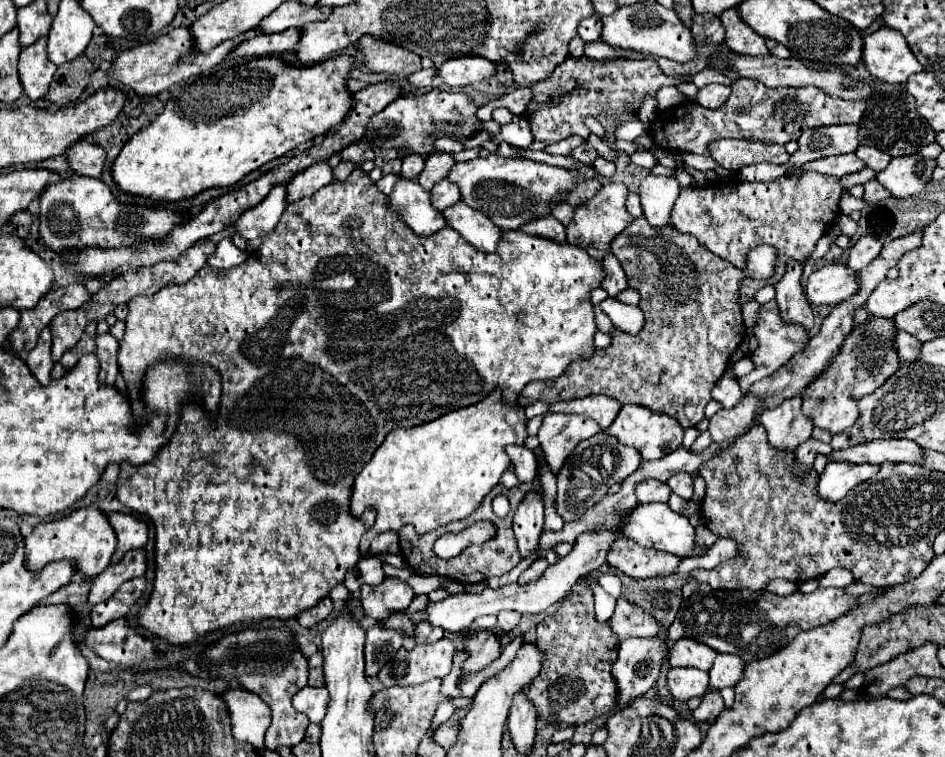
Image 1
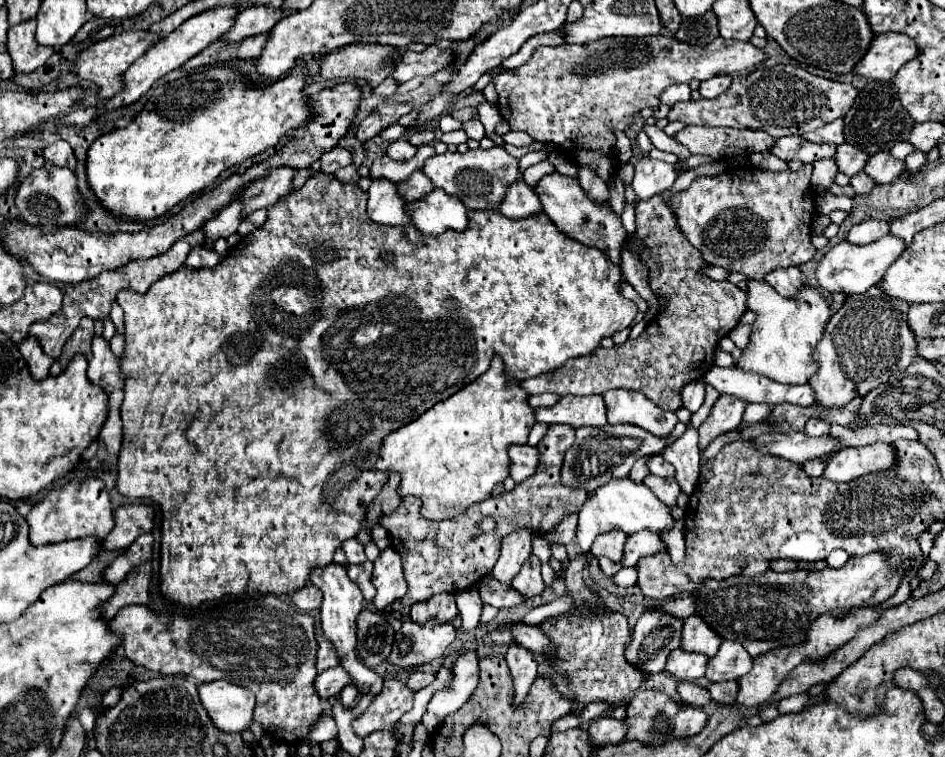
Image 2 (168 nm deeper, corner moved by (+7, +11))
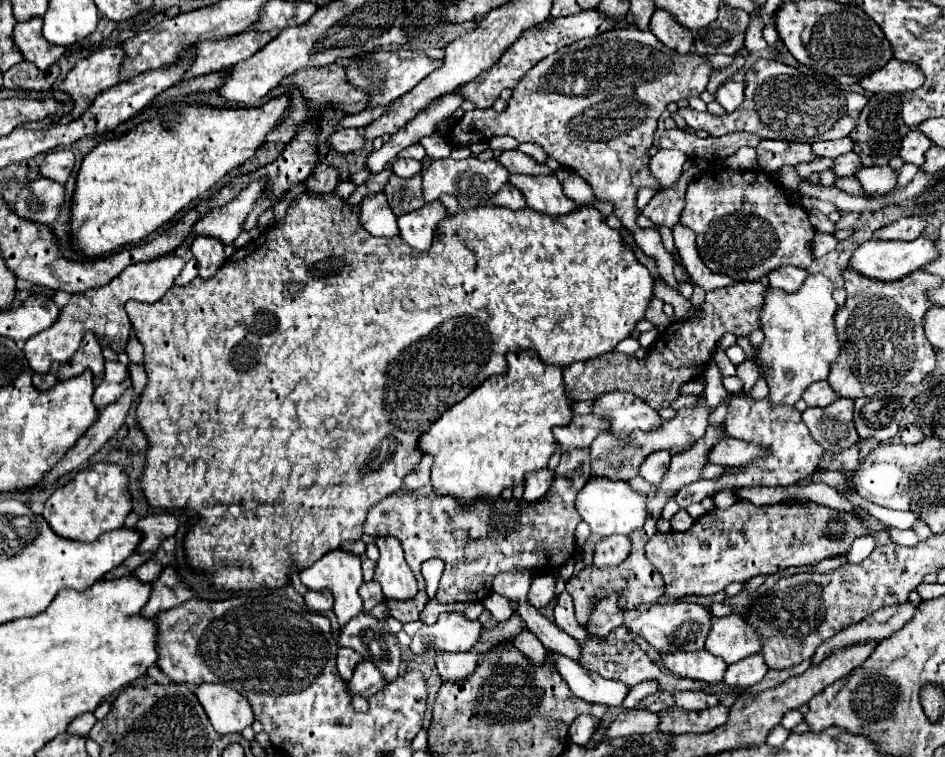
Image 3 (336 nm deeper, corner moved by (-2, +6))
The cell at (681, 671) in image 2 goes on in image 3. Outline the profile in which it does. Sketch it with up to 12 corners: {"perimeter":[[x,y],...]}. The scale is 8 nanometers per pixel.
{"perimeter":[[707,650],[665,654],[671,674],[719,684],[727,668]]}

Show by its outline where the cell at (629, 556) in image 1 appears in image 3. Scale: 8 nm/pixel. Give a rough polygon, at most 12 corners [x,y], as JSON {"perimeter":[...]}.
{"perimeter":[[607,536],[595,546],[599,568],[617,566],[629,556],[629,536]]}

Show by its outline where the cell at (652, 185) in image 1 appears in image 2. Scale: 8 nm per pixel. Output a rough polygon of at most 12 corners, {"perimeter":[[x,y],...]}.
{"perimeter":[[642,157],[632,187],[638,199],[664,193],[674,165]]}

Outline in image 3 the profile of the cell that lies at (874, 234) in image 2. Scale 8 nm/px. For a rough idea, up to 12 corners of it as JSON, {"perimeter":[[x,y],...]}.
{"perimeter":[[923,216],[901,218],[879,228],[877,240],[913,240],[925,228]]}

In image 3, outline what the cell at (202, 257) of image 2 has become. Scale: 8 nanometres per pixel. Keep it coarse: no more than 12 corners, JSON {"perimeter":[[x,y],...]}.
{"perimeter":[[191,258],[175,284],[189,284],[199,276],[199,264]]}

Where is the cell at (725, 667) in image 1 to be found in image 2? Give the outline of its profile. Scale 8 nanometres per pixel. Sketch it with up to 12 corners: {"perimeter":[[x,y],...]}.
{"perimeter":[[722,641],[708,661],[706,679],[740,679],[752,657],[736,641]]}

